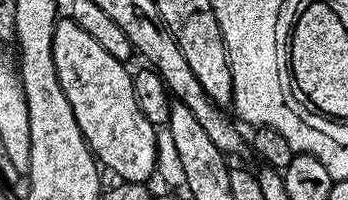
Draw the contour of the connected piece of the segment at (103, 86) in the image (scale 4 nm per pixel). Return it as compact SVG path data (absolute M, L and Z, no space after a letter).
M64 16L57 21L52 40L54 52L54 68L58 72L58 80L62 84L62 92L66 92L66 100L70 100L70 108L74 108L74 120L78 120L78 128L88 141L92 156L105 171L113 170L120 182L147 183L148 177L158 170L158 130L157 127L142 116L142 108L138 108L138 100L134 100L134 84L129 67L123 62L114 60L86 28L74 24L71 16Z

